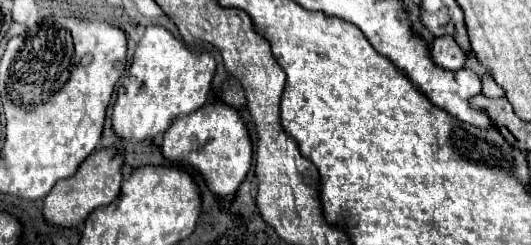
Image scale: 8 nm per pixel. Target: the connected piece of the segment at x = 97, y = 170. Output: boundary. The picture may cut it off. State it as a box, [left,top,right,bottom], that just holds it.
[42,148,122,228]

